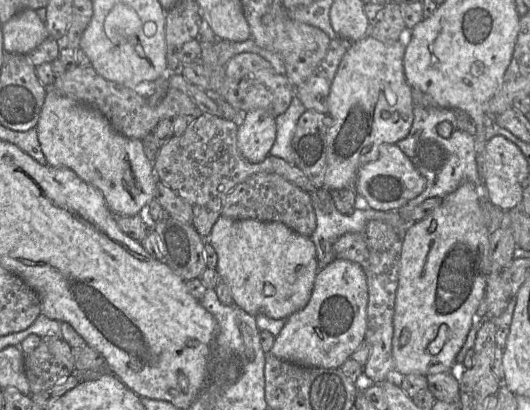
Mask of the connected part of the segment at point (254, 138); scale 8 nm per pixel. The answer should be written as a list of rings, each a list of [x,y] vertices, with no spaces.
[[[264,109],[246,112],[244,122],[238,128],[237,144],[242,156],[251,163],[262,162],[276,140],[276,118]]]

